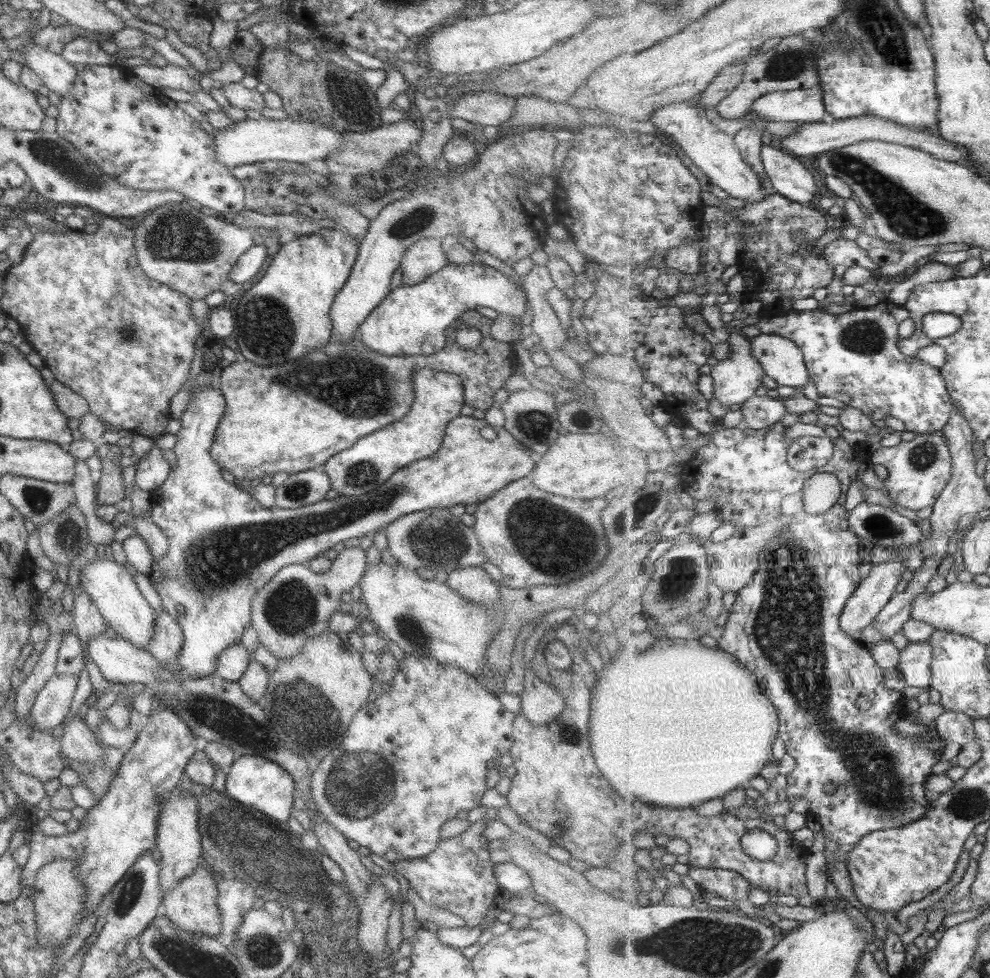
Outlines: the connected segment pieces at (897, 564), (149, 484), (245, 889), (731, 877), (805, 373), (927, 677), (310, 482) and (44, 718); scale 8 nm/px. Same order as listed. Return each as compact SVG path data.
M906 548L903 552L901 552L901 550L895 550L894 555L897 557L896 560L872 566L868 576L861 581L860 587L857 588L851 595L851 598L849 598L840 618L840 627L851 638L854 638L855 640L861 638L863 630L865 630L867 626L874 624L874 621L880 615L880 612L884 610L885 605L899 593L895 586L899 584L901 574L909 569L903 567L901 561L898 560L905 557L905 554L907 554L909 549L910 548Z
M151 448L147 457L137 459L134 465L134 488L138 492L147 492L157 488L169 474L170 466L161 457L159 448Z
M218 877L216 884L216 907L220 914L221 928L215 937L226 947L234 946L236 930L241 924L242 916L253 906L256 898L253 889L236 878Z
M689 866L688 875L705 891L734 900L750 900L751 884L740 872L724 868Z
M760 333L751 338L753 356L765 372L783 386L802 389L810 380L809 368L797 343L786 336Z
M929 641L912 642L901 654L897 668L899 678L909 687L931 688L933 645Z
M321 468L293 473L274 487L274 506L281 509L308 506L323 500L329 489L330 482Z
M63 673L50 676L45 681L30 709L36 731L49 732L51 728L63 723L70 709L77 679L77 675Z

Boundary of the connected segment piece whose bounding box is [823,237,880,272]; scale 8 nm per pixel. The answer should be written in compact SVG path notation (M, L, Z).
M841 237L824 248L825 259L829 264L836 266L844 266L853 268L855 266L863 266L869 270L877 272L878 267L869 256L867 251L857 246L857 242L847 240Z

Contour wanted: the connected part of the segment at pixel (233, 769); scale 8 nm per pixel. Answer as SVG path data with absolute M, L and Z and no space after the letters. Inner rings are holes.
M241 756L226 769L227 778L224 782L223 794L231 796L231 799L255 808L259 812L283 822L283 820L292 820L292 800L295 796L295 785L292 777L281 767L265 758L257 756Z

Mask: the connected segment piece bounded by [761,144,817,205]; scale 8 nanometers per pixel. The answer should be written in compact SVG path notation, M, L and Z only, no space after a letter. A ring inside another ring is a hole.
M764 144L761 158L777 193L806 205L815 198L817 184L813 181L813 173L797 156L787 154L783 148L777 150Z

